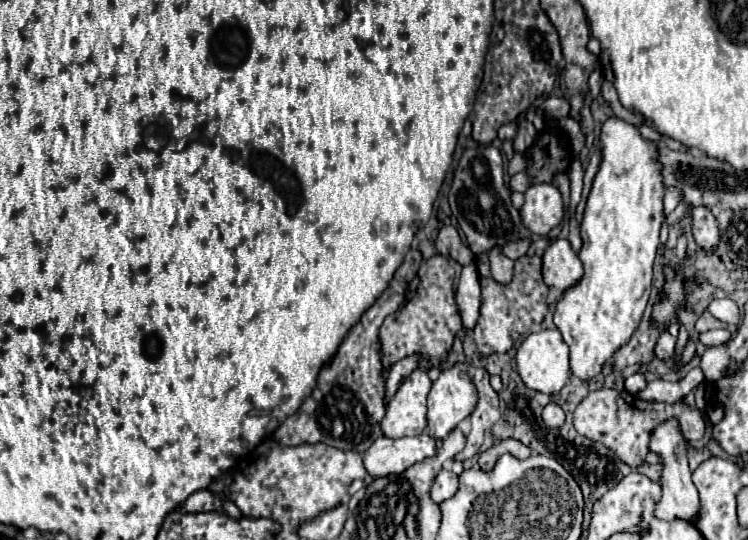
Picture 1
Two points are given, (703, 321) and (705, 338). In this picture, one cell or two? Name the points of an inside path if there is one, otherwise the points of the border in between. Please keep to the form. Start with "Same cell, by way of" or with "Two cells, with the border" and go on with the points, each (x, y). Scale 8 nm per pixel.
Two cells, with the border (700, 333), (715, 329), (726, 329), (729, 330), (733, 335)

